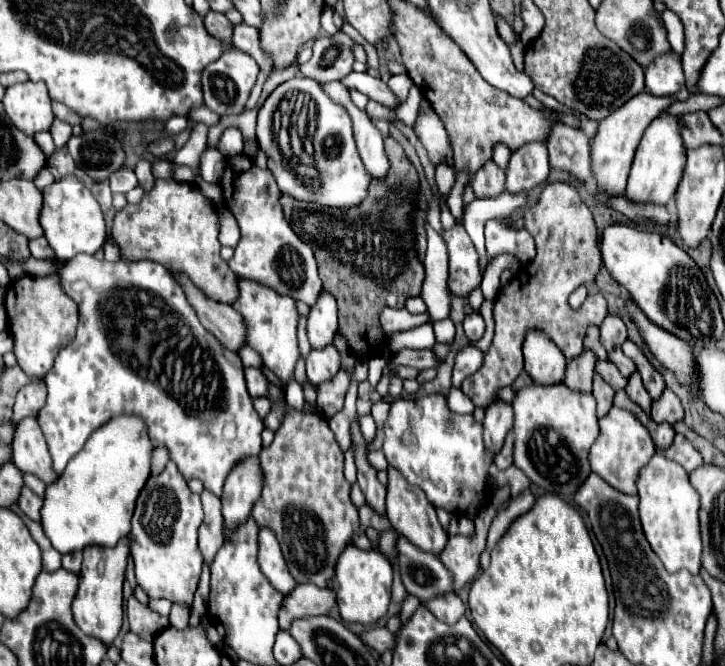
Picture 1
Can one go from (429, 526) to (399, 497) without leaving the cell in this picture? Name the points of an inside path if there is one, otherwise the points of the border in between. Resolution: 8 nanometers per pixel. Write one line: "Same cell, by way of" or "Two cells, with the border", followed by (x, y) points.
Same cell, by way of (420, 532)

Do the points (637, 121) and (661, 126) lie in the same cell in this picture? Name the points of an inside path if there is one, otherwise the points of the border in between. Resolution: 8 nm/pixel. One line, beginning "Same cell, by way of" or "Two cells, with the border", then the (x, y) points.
Two cells, with the border (625, 195), (634, 155), (642, 140), (644, 131), (656, 117), (666, 112)

